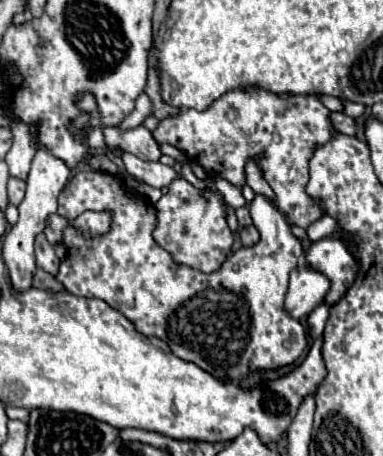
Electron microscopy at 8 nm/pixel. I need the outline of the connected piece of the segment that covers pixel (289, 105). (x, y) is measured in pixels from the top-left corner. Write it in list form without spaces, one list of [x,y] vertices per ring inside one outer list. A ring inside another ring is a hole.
[[[247,86],[247,88],[237,88],[225,92],[221,98],[217,98],[207,110],[181,110],[177,116],[167,116],[159,120],[157,128],[153,130],[155,142],[161,144],[173,144],[181,152],[189,156],[189,160],[201,164],[207,172],[219,174],[237,188],[245,184],[245,162],[249,158],[259,158],[261,170],[265,180],[275,192],[277,198],[277,208],[283,212],[287,224],[295,224],[299,228],[307,228],[313,224],[317,218],[321,218],[321,208],[309,194],[305,194],[305,186],[309,182],[309,156],[315,146],[325,144],[331,138],[331,122],[329,122],[329,110],[315,98],[315,96],[291,96],[287,100],[275,96],[269,90],[263,90],[259,86]]]

